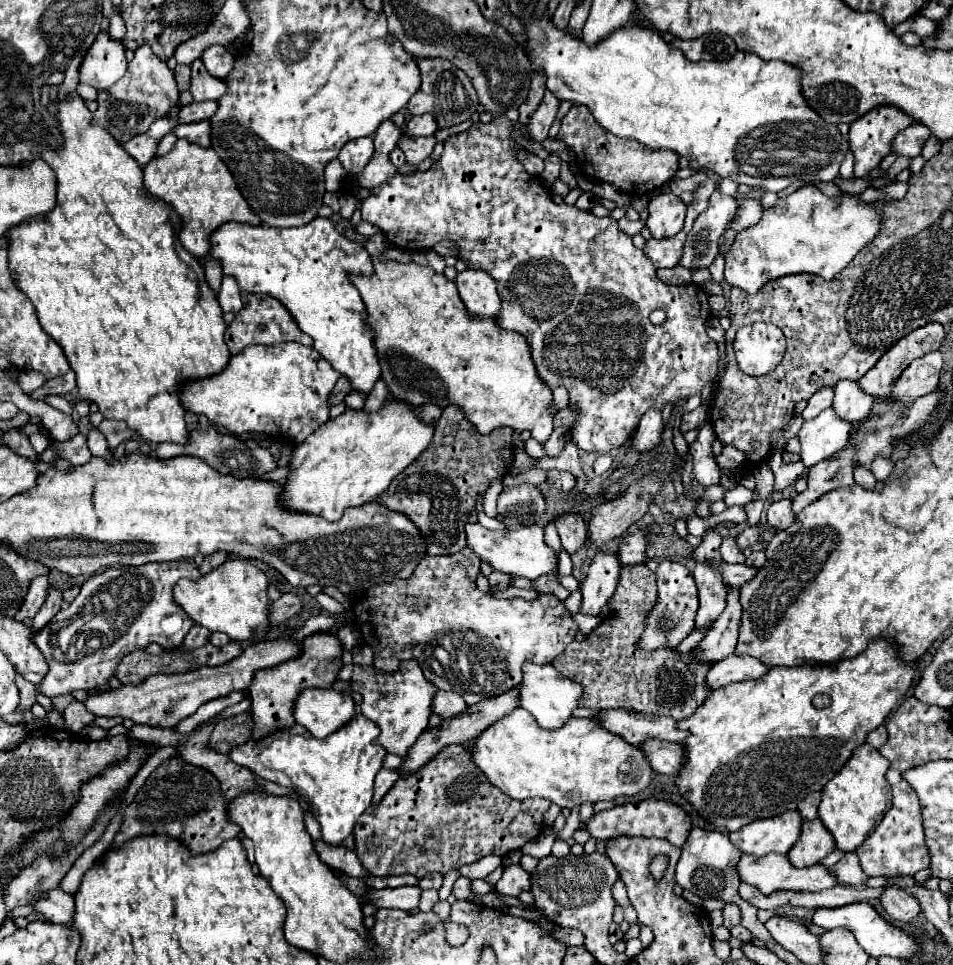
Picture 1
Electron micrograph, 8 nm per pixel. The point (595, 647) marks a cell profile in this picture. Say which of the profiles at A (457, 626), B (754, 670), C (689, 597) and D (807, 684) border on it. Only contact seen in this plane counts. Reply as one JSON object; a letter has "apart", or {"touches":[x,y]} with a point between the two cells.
{"A":{"touches":[563,650]},"B":{"touches":[705,680]},"C":{"touches":[645,621]},"D":{"touches":[695,710]}}

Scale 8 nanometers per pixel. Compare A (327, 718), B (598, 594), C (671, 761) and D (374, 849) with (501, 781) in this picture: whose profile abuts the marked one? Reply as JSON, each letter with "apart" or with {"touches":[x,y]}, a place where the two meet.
{"A":"apart","B":"apart","C":{"touches":[646,760]},"D":{"touches":[500,789]}}

